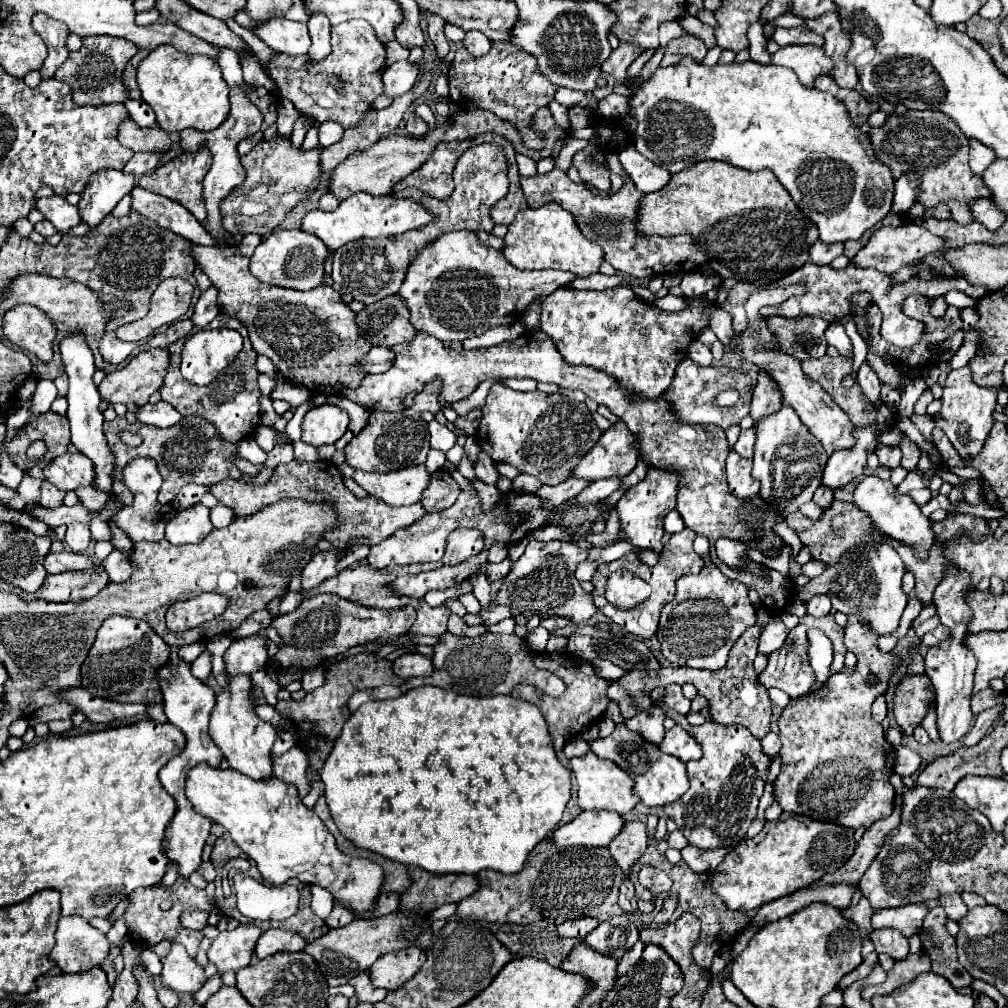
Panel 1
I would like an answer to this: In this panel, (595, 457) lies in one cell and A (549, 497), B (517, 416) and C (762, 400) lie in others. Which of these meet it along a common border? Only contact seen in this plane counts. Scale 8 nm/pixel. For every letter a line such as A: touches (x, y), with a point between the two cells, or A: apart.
A: touches (582, 478)
B: touches (587, 453)
C: apart

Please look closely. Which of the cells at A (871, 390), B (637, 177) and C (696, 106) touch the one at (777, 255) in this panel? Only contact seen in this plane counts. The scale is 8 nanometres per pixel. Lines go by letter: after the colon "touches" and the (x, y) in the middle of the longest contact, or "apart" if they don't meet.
A: apart
B: touches (660, 189)
C: touches (756, 171)

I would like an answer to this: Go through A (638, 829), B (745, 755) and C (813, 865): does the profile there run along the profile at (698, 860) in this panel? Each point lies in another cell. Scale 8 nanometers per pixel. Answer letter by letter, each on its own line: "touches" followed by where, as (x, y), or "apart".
A: apart
B: touches (711, 848)
C: touches (722, 861)

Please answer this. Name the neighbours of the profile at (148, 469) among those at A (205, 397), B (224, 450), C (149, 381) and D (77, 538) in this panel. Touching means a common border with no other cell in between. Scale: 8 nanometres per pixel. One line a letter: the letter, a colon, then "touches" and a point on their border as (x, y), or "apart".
A: apart
B: touches (157, 471)
C: apart
D: apart

